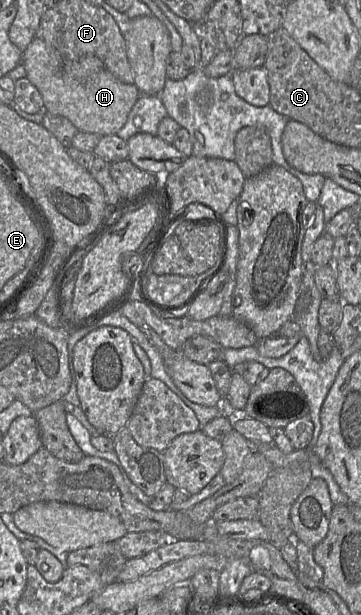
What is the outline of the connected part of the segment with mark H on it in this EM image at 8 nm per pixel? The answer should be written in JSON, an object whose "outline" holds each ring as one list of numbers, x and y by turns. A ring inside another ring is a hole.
{"outline":[[34,37,22,54,21,63,26,78,38,89,44,109,69,119,79,131,101,136,116,134,126,123,127,117,141,95,135,84,125,84,105,67,88,78,73,78,65,71,60,55,41,38]]}

